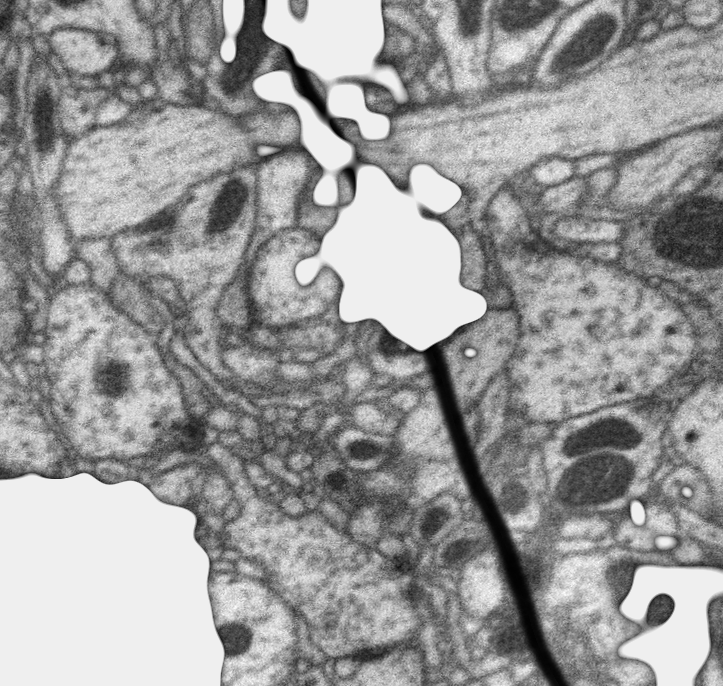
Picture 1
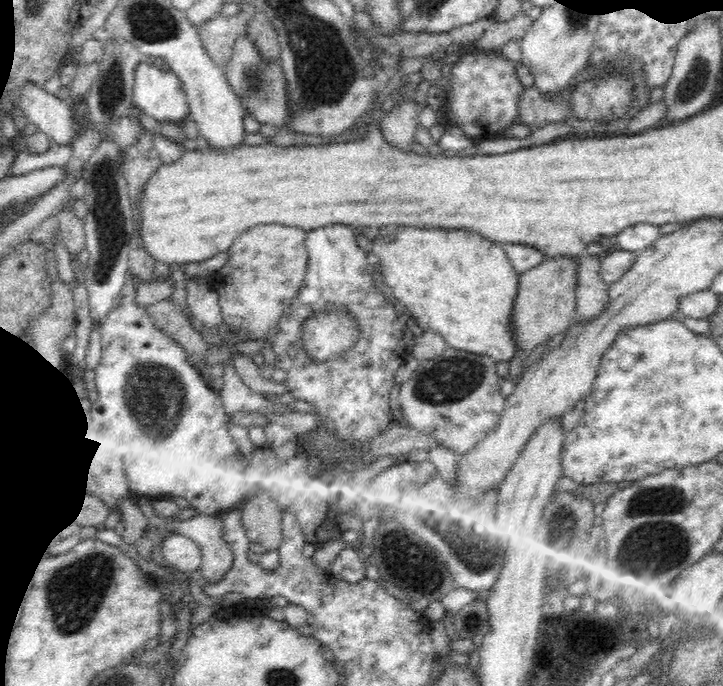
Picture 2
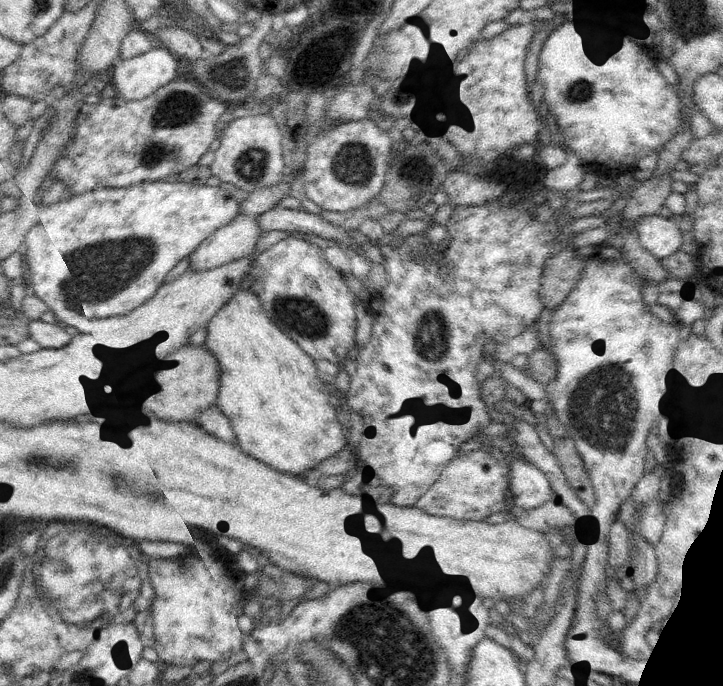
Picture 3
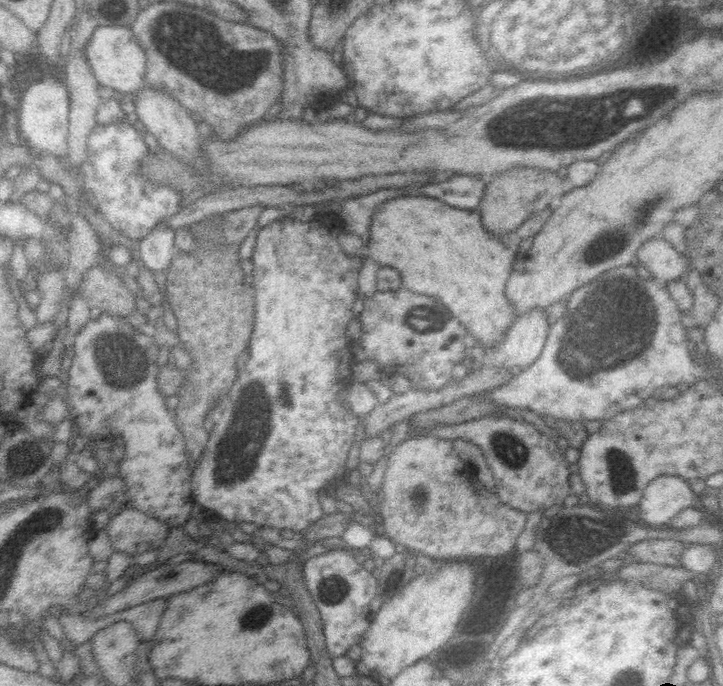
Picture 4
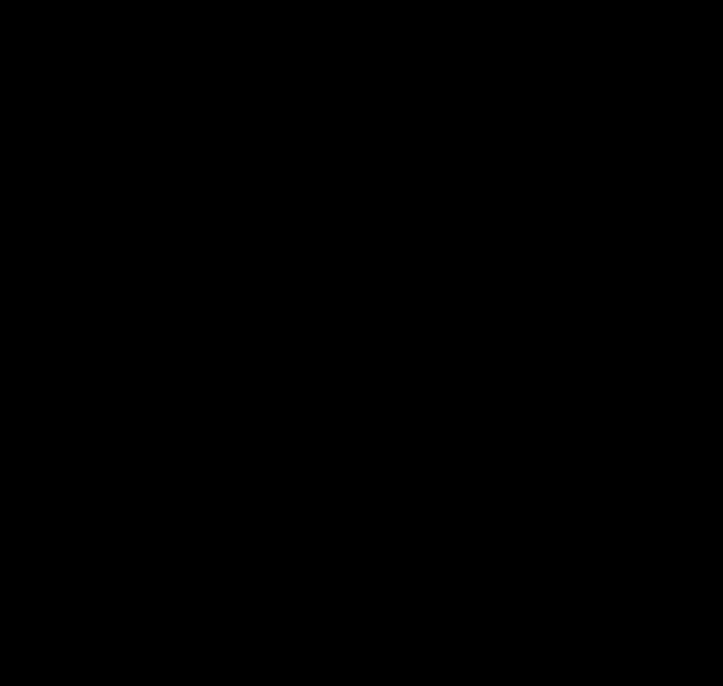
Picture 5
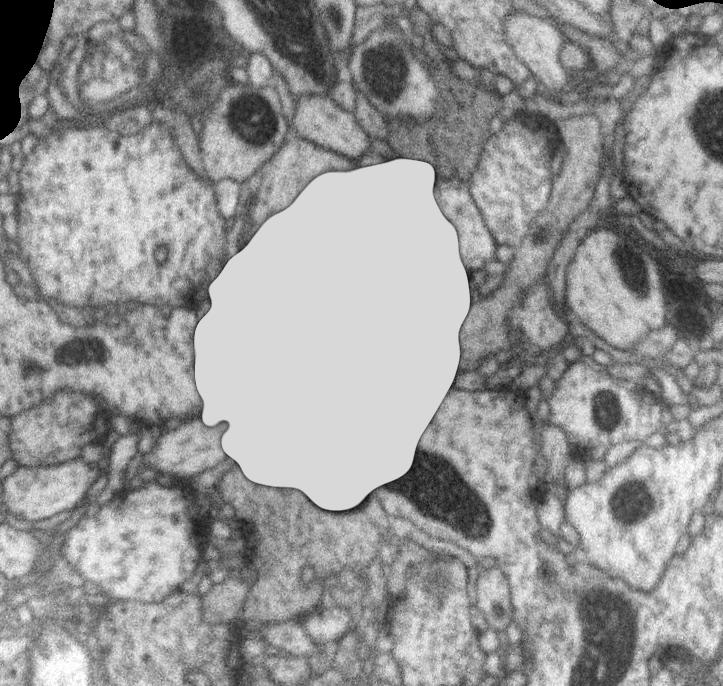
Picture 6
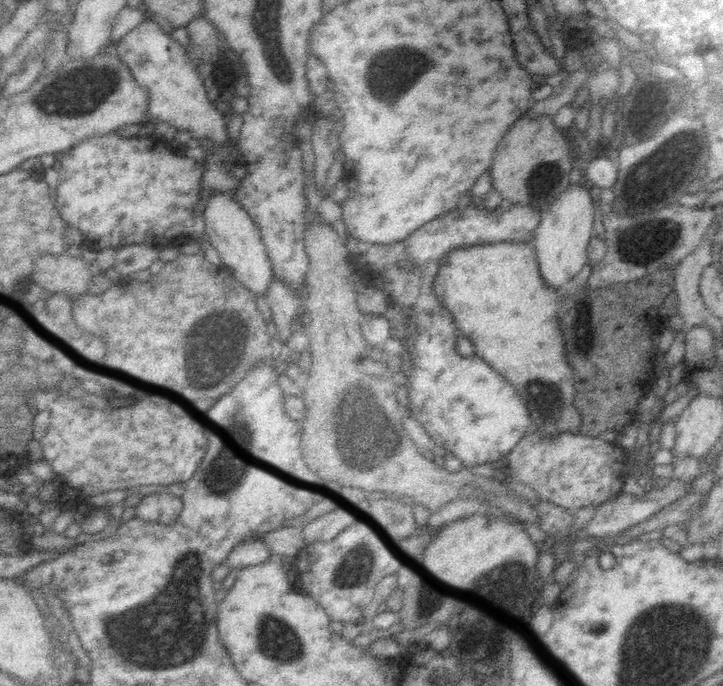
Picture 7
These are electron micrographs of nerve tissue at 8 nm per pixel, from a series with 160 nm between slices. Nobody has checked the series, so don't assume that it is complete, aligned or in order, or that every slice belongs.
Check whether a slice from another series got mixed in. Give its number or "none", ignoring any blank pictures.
none

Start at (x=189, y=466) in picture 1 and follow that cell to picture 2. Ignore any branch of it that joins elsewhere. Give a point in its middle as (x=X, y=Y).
(x=206, y=530)

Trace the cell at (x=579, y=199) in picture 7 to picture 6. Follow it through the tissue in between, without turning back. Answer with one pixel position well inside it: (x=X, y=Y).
(x=319, y=119)

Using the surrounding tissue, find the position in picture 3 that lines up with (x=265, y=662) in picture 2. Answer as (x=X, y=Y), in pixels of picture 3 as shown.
(x=602, y=113)

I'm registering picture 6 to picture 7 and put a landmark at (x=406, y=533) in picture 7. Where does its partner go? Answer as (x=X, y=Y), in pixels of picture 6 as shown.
(x=546, y=329)

